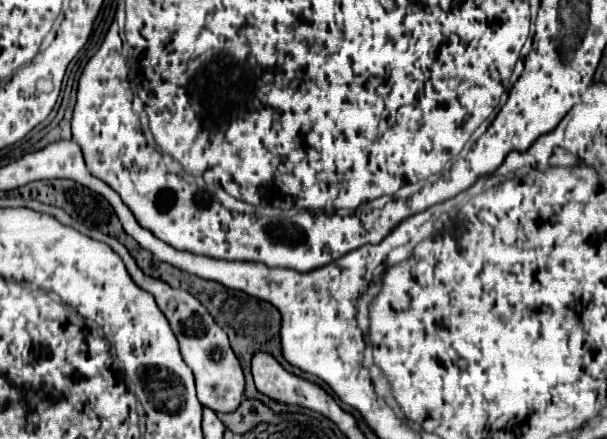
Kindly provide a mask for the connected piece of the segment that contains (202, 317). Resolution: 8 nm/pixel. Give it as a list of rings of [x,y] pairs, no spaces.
[[[108,238],[106,244],[124,260],[126,270],[128,270],[130,278],[134,280],[134,284],[138,284],[142,290],[150,292],[154,296],[158,308],[166,316],[166,320],[168,320],[168,324],[170,324],[170,328],[172,328],[172,332],[180,344],[182,358],[190,366],[190,370],[194,372],[198,400],[204,406],[212,408],[214,412],[236,410],[236,406],[242,402],[242,394],[244,394],[244,374],[242,374],[242,368],[240,368],[236,354],[230,348],[228,336],[216,324],[216,320],[212,318],[208,308],[200,300],[196,300],[190,292],[186,292],[182,288],[172,288],[164,280],[158,280],[158,278],[144,274],[138,268],[138,264],[134,262],[134,258],[130,256],[130,252],[116,238]]]

